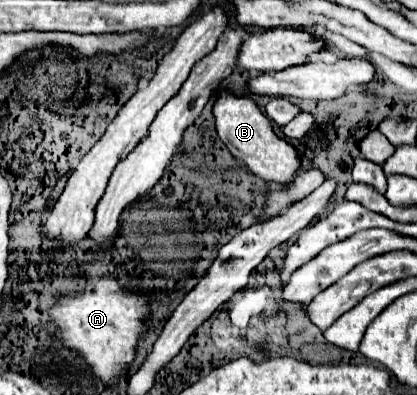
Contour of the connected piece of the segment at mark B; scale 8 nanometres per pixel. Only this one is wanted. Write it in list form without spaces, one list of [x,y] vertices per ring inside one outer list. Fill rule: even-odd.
[[[221,94],[215,108],[215,122],[219,130],[219,138],[229,148],[229,152],[239,158],[255,176],[263,178],[265,182],[277,182],[277,184],[291,184],[297,176],[297,170],[301,166],[299,152],[281,136],[273,132],[273,126],[269,118],[257,108],[253,100],[247,98],[235,98],[231,94]]]

